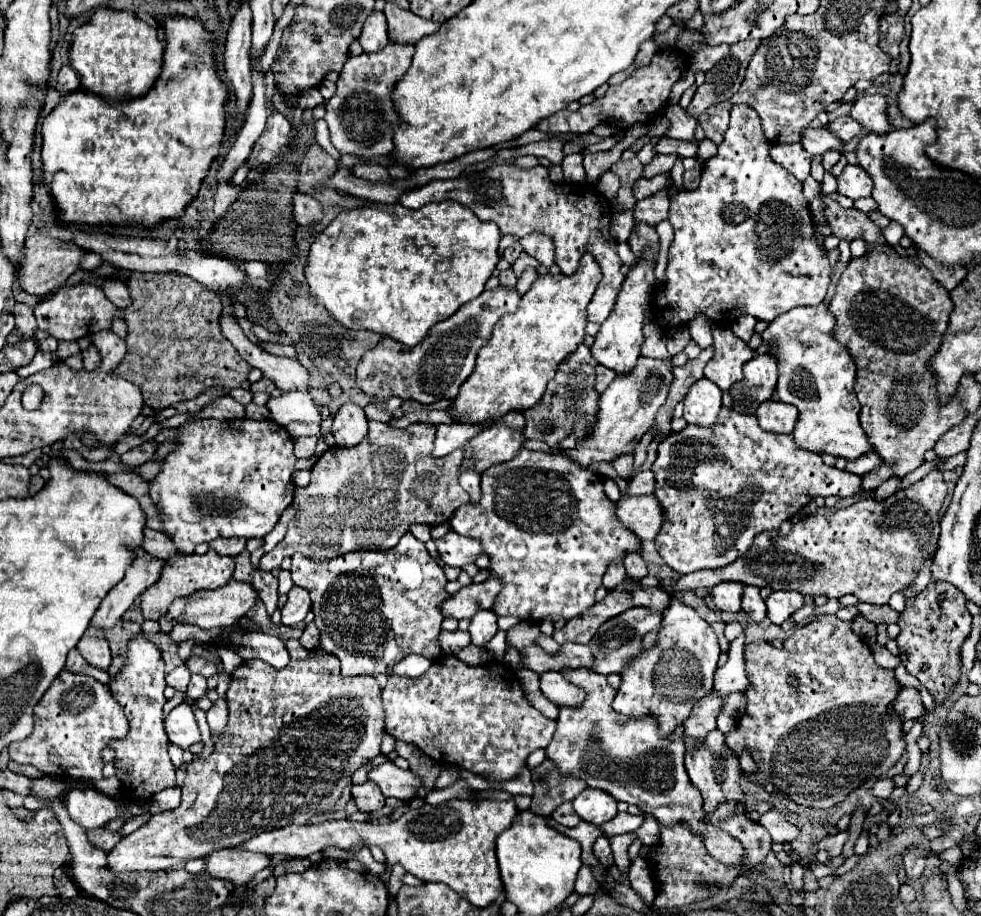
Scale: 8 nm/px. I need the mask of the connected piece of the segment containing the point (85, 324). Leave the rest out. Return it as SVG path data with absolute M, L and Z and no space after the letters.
M78 284L70 288L62 288L56 294L44 298L40 304L34 306L34 316L40 330L46 330L56 340L76 342L84 336L92 336L100 330L110 330L112 318L122 318L122 310L116 308L104 294L102 288L94 284Z

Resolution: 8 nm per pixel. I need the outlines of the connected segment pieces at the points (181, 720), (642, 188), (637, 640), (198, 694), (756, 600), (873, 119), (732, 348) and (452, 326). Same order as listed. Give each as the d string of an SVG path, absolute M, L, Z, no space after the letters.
M182 702L176 706L164 720L166 724L166 734L172 744L180 748L190 748L192 744L200 742L200 730L192 712L192 706L188 702Z
M660 174L660 176L654 176L654 178L638 178L632 186L632 192L634 192L634 198L648 198L652 194L656 194L658 190L662 190L664 186L668 184L668 174Z
M630 608L630 610L614 616L612 620L604 622L604 626L600 626L596 636L588 644L592 650L592 656L594 656L590 670L604 674L604 676L618 674L618 670L622 670L626 660L634 658L636 654L640 654L656 644L656 634L658 634L660 622L662 622L662 614L650 612L646 608Z
M192 674L192 680L188 684L188 690L186 690L186 696L190 700L198 700L206 694L206 678L202 674Z
M746 586L742 594L742 610L756 622L766 618L766 604L760 596L760 588L756 586Z
M862 94L854 100L850 116L870 132L886 134L890 132L886 116L886 98L880 94Z
M714 328L714 356L704 368L704 376L718 384L720 390L730 390L740 380L742 368L754 358L754 350L748 348L730 328Z
M498 286L496 290L484 290L476 300L458 308L448 320L434 324L428 336L416 346L404 346L392 338L382 338L376 348L362 356L356 368L358 388L378 400L386 400L390 394L420 404L432 404L442 398L452 400L458 394L460 384L472 374L476 354L490 340L494 324L504 314L516 312L518 302L520 296L514 288Z

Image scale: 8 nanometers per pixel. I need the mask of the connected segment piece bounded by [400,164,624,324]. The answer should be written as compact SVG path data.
M502 164L470 174L470 180L464 176L454 180L432 180L430 184L400 196L400 204L406 208L420 208L424 204L442 200L460 202L482 222L496 222L502 234L512 234L518 240L532 232L550 236L556 246L556 264L562 274L574 274L578 270L580 258L590 252L602 270L602 284L598 284L598 290L588 304L588 320L602 324L610 316L618 290L624 282L624 274L620 272L622 262L616 254L616 240L610 234L610 208L598 188L584 184L566 186L564 190L564 184L554 184L548 178L548 168L544 166L522 170L514 164Z

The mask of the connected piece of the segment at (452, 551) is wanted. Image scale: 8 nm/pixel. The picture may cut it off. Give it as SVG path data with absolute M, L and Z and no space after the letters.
M448 530L442 538L434 540L440 558L444 560L446 566L462 568L466 564L472 564L478 554L482 554L482 546L478 540L464 538L456 534L454 530Z

